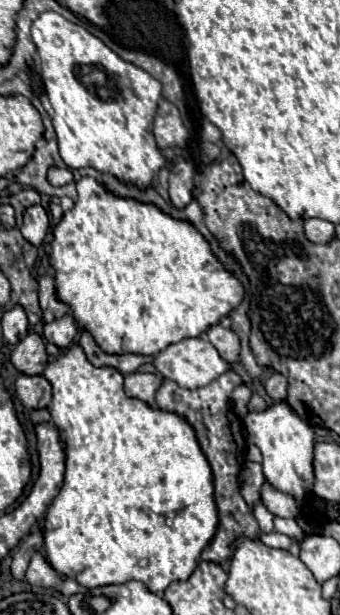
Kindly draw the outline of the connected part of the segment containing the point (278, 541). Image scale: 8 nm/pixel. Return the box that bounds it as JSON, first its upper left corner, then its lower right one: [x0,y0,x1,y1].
[260,533,298,549]

